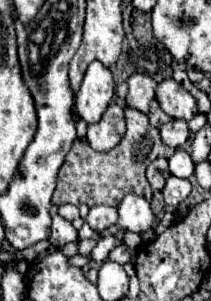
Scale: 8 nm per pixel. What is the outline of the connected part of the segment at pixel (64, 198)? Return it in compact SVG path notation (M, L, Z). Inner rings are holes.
M133 107L125 109L125 119L127 119L127 133L121 139L121 143L107 151L107 153L97 153L89 147L87 141L75 141L71 151L65 157L65 163L59 171L57 179L57 189L53 193L53 205L81 205L87 203L91 205L111 205L117 207L127 193L137 193L147 199L151 199L151 187L145 177L147 165L157 159L157 157L171 157L171 149L161 141L159 129L151 127L149 117Z

